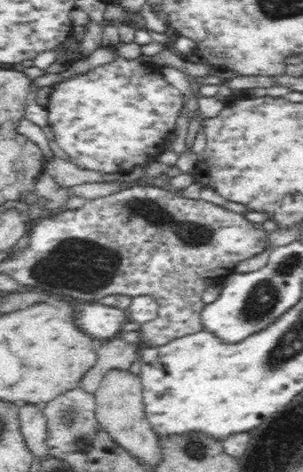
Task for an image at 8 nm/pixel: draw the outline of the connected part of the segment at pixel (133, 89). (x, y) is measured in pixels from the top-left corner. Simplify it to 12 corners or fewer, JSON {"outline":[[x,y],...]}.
{"outline":[[118,57],[53,85],[47,130],[81,169],[160,156],[185,96]]}

